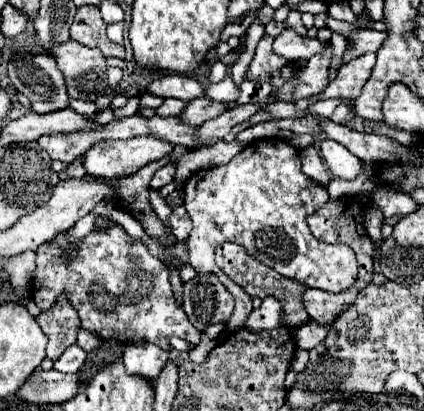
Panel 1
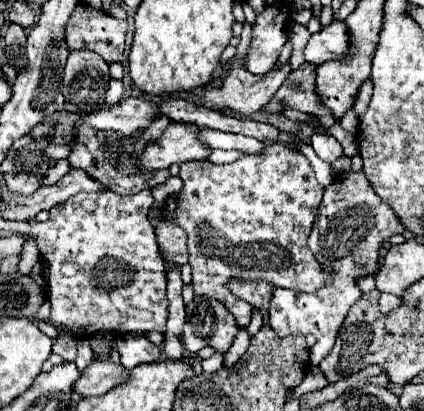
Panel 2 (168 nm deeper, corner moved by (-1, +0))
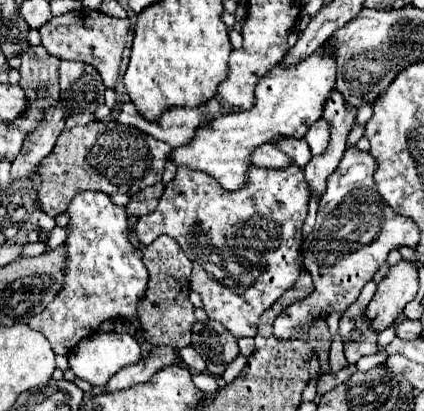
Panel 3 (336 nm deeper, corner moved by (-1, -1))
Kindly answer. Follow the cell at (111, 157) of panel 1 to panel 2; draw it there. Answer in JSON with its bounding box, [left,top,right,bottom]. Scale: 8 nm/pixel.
[139,124,211,172]

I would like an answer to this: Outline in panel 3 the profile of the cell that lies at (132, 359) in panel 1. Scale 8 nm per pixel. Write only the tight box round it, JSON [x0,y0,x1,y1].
[69,333,141,387]

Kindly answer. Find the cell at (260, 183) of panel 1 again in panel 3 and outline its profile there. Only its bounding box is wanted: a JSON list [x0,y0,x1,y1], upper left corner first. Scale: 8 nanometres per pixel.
[133,167,309,339]

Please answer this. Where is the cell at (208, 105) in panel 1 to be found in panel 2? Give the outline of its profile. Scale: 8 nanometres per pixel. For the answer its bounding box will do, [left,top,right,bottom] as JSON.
[201,22,291,122]

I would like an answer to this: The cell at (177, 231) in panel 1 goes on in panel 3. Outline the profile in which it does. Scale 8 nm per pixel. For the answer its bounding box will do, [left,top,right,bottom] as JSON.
[137,235,195,349]

